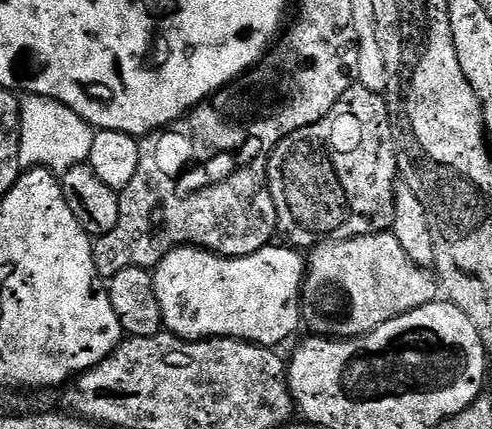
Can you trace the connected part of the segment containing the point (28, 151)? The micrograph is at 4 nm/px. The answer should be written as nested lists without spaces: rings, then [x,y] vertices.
[[[36,96],[26,97],[19,107],[17,151],[22,167],[64,172],[70,170],[72,166],[88,163],[95,130],[71,107],[61,105],[56,98]]]

